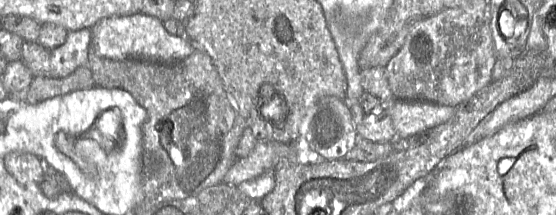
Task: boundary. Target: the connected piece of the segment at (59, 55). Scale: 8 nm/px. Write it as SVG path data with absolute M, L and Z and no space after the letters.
M92 29L69 32L65 42L52 50L49 76L64 78L74 73L88 61L92 45Z

